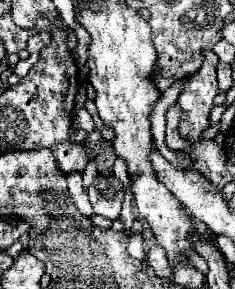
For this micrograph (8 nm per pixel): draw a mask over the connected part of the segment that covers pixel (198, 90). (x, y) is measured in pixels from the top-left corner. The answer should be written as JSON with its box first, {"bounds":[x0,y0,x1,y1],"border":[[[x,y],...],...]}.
{"bounds":[178,50,218,144],"border":[[[204,50],[202,54],[204,54],[202,68],[188,78],[188,86],[178,98],[182,110],[188,114],[184,122],[180,122],[178,132],[190,144],[198,142],[204,130],[210,128],[208,118],[210,110],[214,108],[214,96],[218,94],[218,82],[216,82],[218,56],[212,50]]]}

